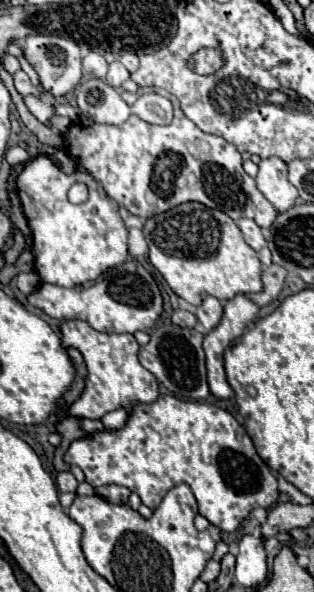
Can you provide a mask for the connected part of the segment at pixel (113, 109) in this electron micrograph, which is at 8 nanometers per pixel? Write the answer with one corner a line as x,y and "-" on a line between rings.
90,78
80,84
78,108
98,124
122,124
130,114
130,106
120,98
118,90
104,80

